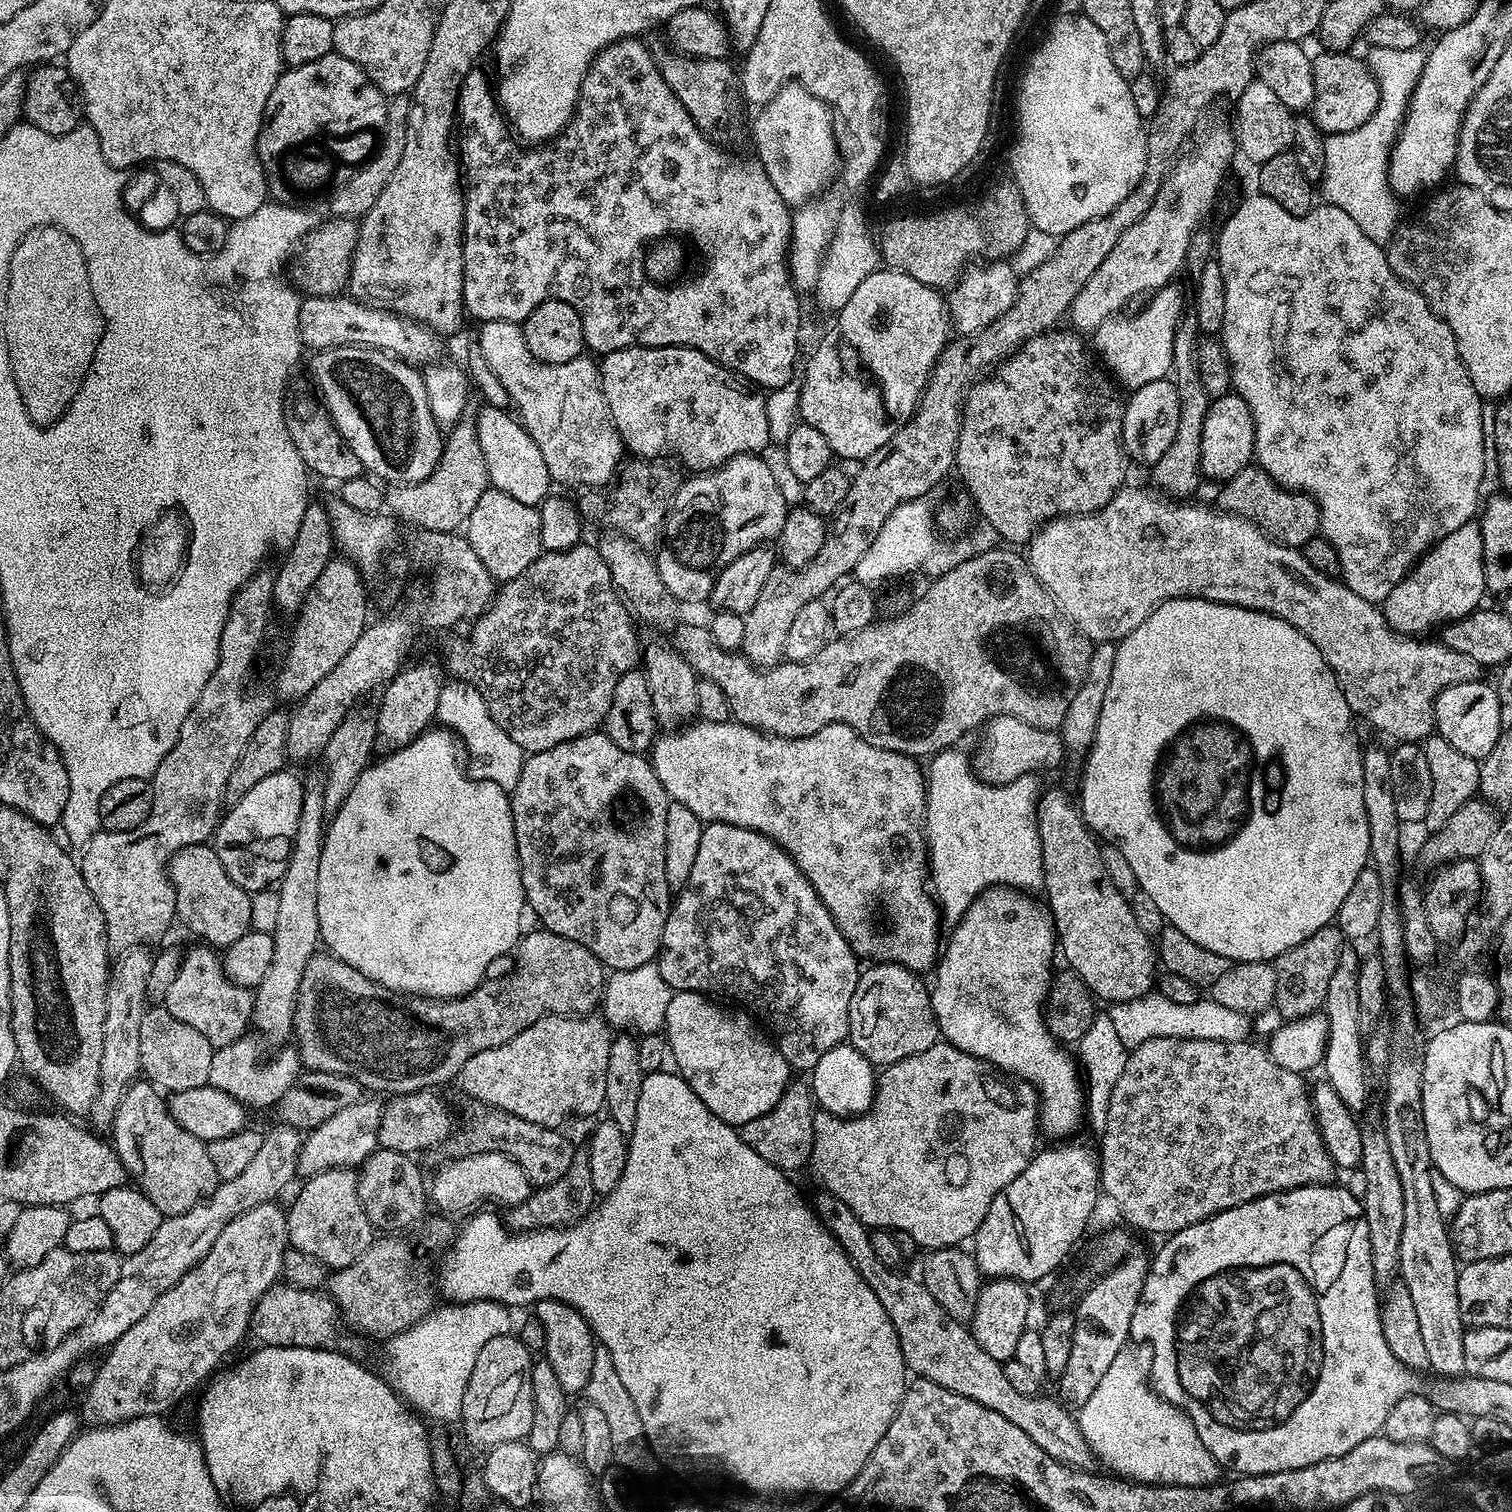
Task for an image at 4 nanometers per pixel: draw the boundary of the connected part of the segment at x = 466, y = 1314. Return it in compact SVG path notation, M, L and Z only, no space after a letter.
M489 1300L433 1307L414 1326L402 1330L383 1345L386 1377L397 1396L429 1421L441 1420L444 1424L456 1424L462 1414L462 1394L466 1394L466 1382L478 1362L478 1353L490 1338L507 1336L513 1331L514 1320L505 1305Z

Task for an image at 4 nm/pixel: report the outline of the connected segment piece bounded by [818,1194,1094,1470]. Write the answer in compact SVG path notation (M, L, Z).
M827 1194L821 1197L818 1212L820 1221L844 1247L852 1264L862 1274L866 1286L874 1290L878 1302L882 1302L882 1310L886 1310L890 1322L894 1322L905 1369L913 1377L938 1382L938 1386L946 1386L946 1390L954 1390L954 1394L974 1398L974 1402L994 1410L994 1414L1002 1414L1002 1418L1014 1422L1018 1430L1023 1430L1032 1442L1042 1446L1042 1450L1046 1450L1046 1454L1055 1460L1072 1468L1091 1469L1094 1457L1080 1429L1079 1419L1059 1399L1051 1400L1045 1394L1027 1396L1014 1390L1006 1379L1003 1363L990 1358L990 1354L978 1346L971 1331L961 1321L950 1318L942 1306L938 1306L934 1294L926 1290L923 1279L916 1277L915 1280L912 1276L903 1276L903 1271L882 1266L874 1255L874 1246L870 1246L870 1230L857 1218L854 1210L850 1210L846 1202Z

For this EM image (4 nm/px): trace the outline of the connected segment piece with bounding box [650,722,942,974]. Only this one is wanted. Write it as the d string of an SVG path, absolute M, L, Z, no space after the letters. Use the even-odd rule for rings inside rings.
M696 722L685 727L683 731L676 730L671 734L661 735L650 749L650 763L652 769L656 771L658 782L662 782L669 801L694 810L694 814L698 814L701 822L742 826L746 830L754 830L771 838L796 863L800 873L810 882L810 886L814 886L818 898L826 906L826 910L830 910L838 930L861 961L900 964L917 974L931 973L935 969L942 951L942 936L940 940L942 912L930 891L930 861L926 839L928 790L926 772L917 757L870 746L870 742L866 742L845 724L831 724L814 734L791 740L781 736L770 736L759 732L756 728L735 722L727 724Z

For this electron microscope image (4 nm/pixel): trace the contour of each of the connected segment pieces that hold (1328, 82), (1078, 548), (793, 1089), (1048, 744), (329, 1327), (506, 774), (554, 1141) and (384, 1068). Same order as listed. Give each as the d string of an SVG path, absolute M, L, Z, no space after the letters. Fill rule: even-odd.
M1321 51L1321 56L1311 57L1313 70L1313 100L1310 107L1310 117L1324 134L1334 132L1349 132L1358 130L1362 122L1366 122L1374 114L1374 110L1380 101L1380 87L1368 70L1367 63L1348 52Z
M1128 488L1116 493L1105 508L1099 508L1097 512L1089 512L1078 516L1062 516L1055 520L1049 520L1035 536L1032 537L1026 548L1026 559L1034 575L1040 579L1041 584L1048 589L1049 594L1055 598L1057 606L1065 616L1075 624L1076 629L1087 636L1093 642L1119 642L1138 626L1142 626L1144 619L1153 612L1162 602L1167 600L1181 600L1190 598L1191 600L1209 600L1215 604L1237 604L1240 608L1249 608L1255 612L1268 612L1272 616L1282 618L1290 622L1322 654L1322 658L1330 666L1330 670L1336 676L1340 684L1342 694L1350 706L1353 717L1365 720L1368 724L1373 724L1380 732L1385 732L1388 736L1393 736L1393 741L1405 744L1415 744L1423 742L1433 735L1436 726L1436 699L1450 686L1458 686L1462 682L1474 682L1481 679L1482 666L1470 658L1470 654L1458 654L1458 650L1450 650L1442 642L1436 644L1419 644L1419 639L1413 638L1408 634L1401 634L1394 631L1386 622L1383 611L1377 605L1371 604L1366 598L1358 598L1354 590L1350 590L1339 579L1322 574L1306 562L1303 551L1287 548L1284 544L1278 544L1270 536L1265 536L1264 531L1256 524L1251 524L1244 516L1234 516L1231 514L1217 514L1211 507L1195 508L1192 502L1184 502L1177 506L1172 502L1165 502L1163 499L1155 500L1152 496L1147 496L1140 488Z
M789 1083L780 1101L766 1114L754 1118L750 1122L739 1125L738 1131L742 1142L766 1158L770 1166L781 1168L784 1172L795 1174L800 1167L807 1165L812 1158L814 1146L814 1097L807 1083Z
M1012 715L993 717L987 721L983 732L982 744L972 764L977 776L985 784L1009 784L1022 776L1037 773L1040 768L1054 768L1066 758L1064 743L1057 731L1030 726Z
M277 1282L263 1292L252 1309L250 1332L265 1348L331 1349L336 1340L336 1320L338 1324L338 1309L331 1296Z
M471 682L445 683L438 694L438 710L436 720L468 751L466 756L466 771L474 780L489 780L502 790L512 793L514 786L518 786L518 778L522 774L522 766L526 759L524 749L494 722L486 702L479 690ZM464 743L464 744L463 744Z
M472 1102L469 1105L468 1113L464 1116L464 1140L468 1143L469 1153L506 1154L514 1158L522 1170L526 1170L528 1179L536 1186L558 1182L558 1178L570 1170L570 1162L577 1149L563 1136L560 1128L547 1128L538 1122L526 1122L526 1118L518 1118L518 1114L510 1114L489 1104Z
M539 931L529 936L528 933L521 935L514 949L516 969L513 972L485 979L483 984L458 1000L429 1000L423 996L401 998L354 970L354 966L327 951L317 951L306 962L300 982L306 996L308 992L308 1032L301 1034L298 1043L301 1065L309 1072L349 1076L364 1090L373 1088L387 1094L422 1092L435 1089L435 1084L455 1081L462 1066L466 1066L474 1054L510 1042L510 1038L522 1034L526 1026L543 1016L578 1017L595 1013L604 994L606 979L606 969L600 959L590 954L586 946L562 938L562 934Z

